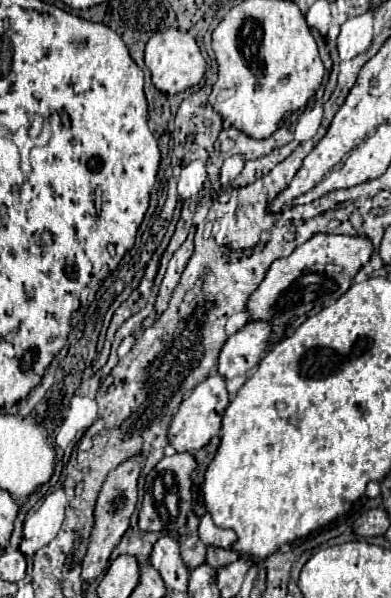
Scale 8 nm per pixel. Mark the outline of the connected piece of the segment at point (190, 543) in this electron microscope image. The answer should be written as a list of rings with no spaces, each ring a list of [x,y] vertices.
[[[190,513],[186,533],[180,535],[180,539],[178,539],[180,541],[180,555],[182,555],[182,561],[186,563],[188,569],[200,567],[206,559],[206,545],[198,537],[198,523],[200,523],[200,519],[194,513]]]

